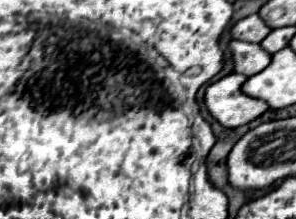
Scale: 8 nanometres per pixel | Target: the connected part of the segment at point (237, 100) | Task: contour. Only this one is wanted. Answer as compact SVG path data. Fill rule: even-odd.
M233 72L209 84L205 90L205 106L223 128L243 126L269 108L263 100L251 98L241 92L241 84L245 80L247 76Z

